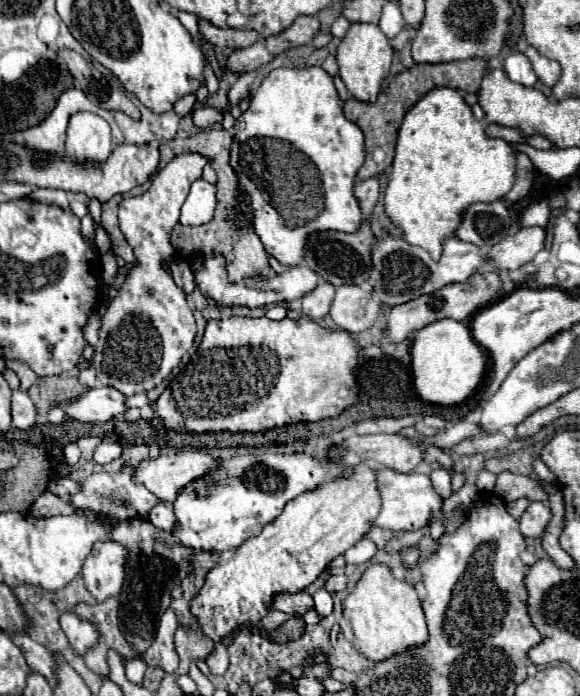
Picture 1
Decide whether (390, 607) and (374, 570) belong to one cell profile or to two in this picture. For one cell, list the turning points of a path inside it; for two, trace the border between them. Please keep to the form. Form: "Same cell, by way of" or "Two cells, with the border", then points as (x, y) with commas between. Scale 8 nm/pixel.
Same cell, by way of (374, 589)

